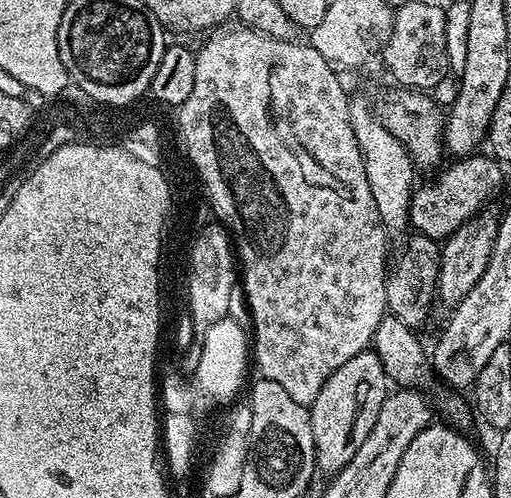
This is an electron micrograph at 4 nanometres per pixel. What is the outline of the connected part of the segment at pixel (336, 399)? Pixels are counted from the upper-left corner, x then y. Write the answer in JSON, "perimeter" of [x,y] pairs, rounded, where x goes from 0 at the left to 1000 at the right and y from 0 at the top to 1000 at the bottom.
{"perimeter":[[[734,703],[703,705],[677,733],[669,733],[630,773],[622,797],[607,813],[611,867],[618,896],[618,942],[630,956],[652,958],[695,918],[740,829],[763,791],[763,763]]]}

